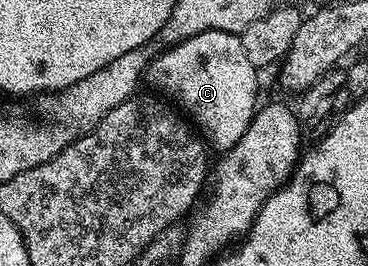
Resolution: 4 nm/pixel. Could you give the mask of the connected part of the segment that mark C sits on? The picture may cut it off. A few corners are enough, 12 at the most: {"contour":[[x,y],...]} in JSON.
{"contour":[[201,32],[151,59],[154,90],[219,150],[260,104],[242,37]]}

